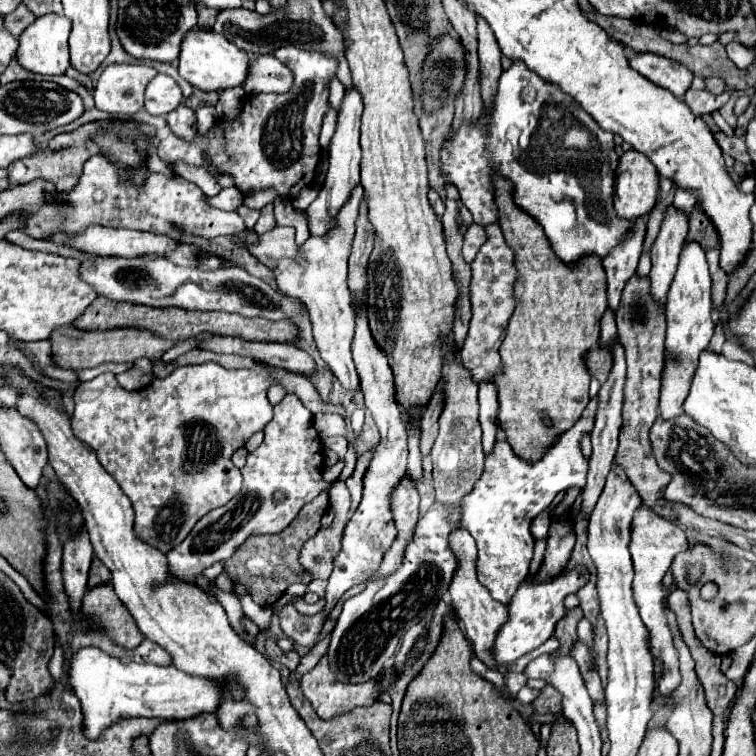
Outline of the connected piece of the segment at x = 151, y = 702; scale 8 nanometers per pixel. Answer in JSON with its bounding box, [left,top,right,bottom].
[69,648,245,740]

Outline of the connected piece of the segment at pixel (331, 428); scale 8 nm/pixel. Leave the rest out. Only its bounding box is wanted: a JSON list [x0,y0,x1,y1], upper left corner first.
[315,414,345,438]

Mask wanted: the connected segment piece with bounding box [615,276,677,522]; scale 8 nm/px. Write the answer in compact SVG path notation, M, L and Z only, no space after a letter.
M633 276L621 296L621 306L615 316L617 330L621 344L625 348L627 374L625 379L625 402L623 402L623 420L627 420L627 426L623 426L619 436L619 450L617 450L617 464L625 468L625 474L629 476L631 484L637 488L639 496L643 498L643 504L657 512L661 518L669 522L677 522L677 514L673 510L673 504L663 498L665 488L669 484L669 474L659 470L655 456L651 454L651 440L649 430L653 422L657 420L657 404L659 404L659 380L663 370L663 342L665 342L665 314L649 294L649 280Z

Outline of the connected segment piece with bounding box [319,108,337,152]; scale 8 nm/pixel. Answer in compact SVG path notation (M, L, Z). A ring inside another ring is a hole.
M329 108L325 120L323 120L323 128L321 128L321 136L319 136L319 144L323 146L323 152L327 152L327 146L333 138L333 132L335 132L335 122L337 122L337 114L333 108Z

